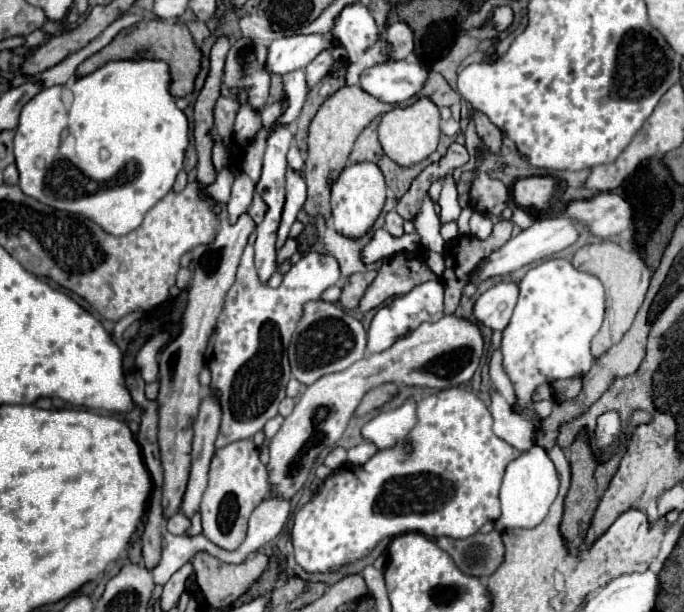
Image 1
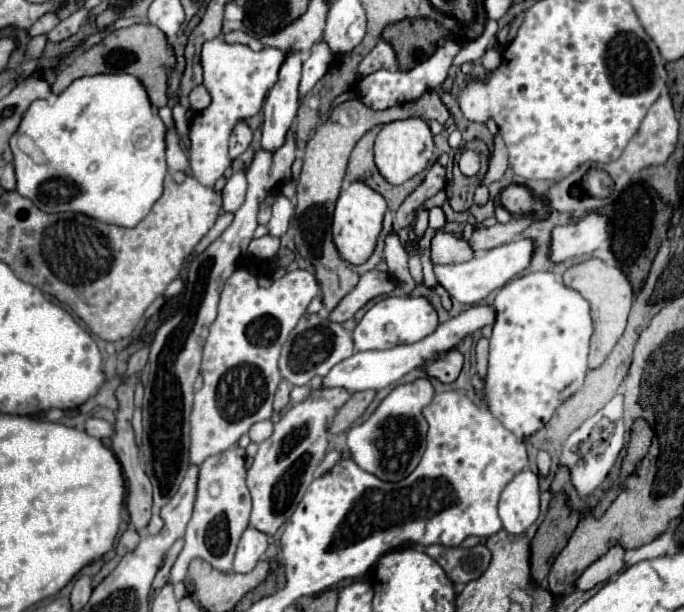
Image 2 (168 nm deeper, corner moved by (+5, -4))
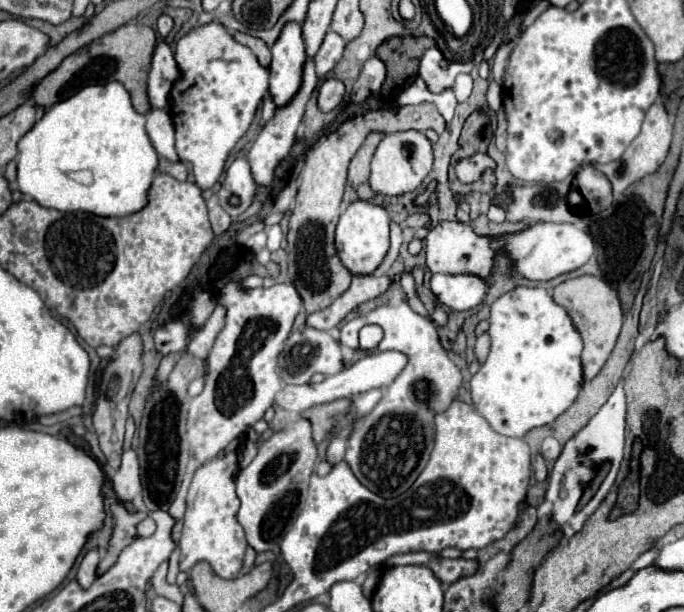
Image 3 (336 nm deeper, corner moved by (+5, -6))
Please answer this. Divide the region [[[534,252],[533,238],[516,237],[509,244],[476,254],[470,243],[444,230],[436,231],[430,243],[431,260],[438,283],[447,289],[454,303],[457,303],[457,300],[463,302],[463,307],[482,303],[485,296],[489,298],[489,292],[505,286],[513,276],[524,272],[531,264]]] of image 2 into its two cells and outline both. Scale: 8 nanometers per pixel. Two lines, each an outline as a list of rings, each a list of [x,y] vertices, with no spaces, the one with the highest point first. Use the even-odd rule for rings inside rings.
[[[444,230],[436,231],[430,243],[430,253],[434,265],[465,262],[477,255],[470,243]]]
[[[516,237],[509,244],[496,246],[491,250],[480,251],[469,261],[453,263],[449,265],[434,265],[434,274],[441,286],[447,289],[454,303],[463,302],[463,307],[477,305],[483,302],[483,298],[489,298],[489,292],[505,286],[513,276],[524,272],[535,252],[535,240],[533,238]]]

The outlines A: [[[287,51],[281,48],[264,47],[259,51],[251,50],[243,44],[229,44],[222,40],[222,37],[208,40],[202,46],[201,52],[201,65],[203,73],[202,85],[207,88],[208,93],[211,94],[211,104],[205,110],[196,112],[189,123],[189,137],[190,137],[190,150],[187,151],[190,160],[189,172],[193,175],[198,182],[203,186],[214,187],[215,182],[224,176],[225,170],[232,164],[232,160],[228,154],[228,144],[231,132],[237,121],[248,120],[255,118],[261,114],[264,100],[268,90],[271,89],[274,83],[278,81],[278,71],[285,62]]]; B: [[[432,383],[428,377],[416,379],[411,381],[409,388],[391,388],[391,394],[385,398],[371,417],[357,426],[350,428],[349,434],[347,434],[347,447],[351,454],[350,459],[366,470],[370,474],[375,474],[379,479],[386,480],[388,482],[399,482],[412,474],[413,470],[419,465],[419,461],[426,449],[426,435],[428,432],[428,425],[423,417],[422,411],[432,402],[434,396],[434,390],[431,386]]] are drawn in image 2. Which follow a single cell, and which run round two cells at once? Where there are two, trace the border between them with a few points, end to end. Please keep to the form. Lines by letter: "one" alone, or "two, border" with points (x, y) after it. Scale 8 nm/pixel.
A: one
B: one

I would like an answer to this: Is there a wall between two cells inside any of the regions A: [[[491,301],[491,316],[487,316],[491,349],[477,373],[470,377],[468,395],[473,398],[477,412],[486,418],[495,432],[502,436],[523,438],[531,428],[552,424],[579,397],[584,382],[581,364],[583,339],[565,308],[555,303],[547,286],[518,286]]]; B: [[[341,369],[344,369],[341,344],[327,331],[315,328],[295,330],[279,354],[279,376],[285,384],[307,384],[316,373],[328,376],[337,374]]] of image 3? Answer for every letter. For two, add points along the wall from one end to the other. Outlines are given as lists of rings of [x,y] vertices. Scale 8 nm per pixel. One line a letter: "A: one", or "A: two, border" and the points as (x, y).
A: one
B: one

